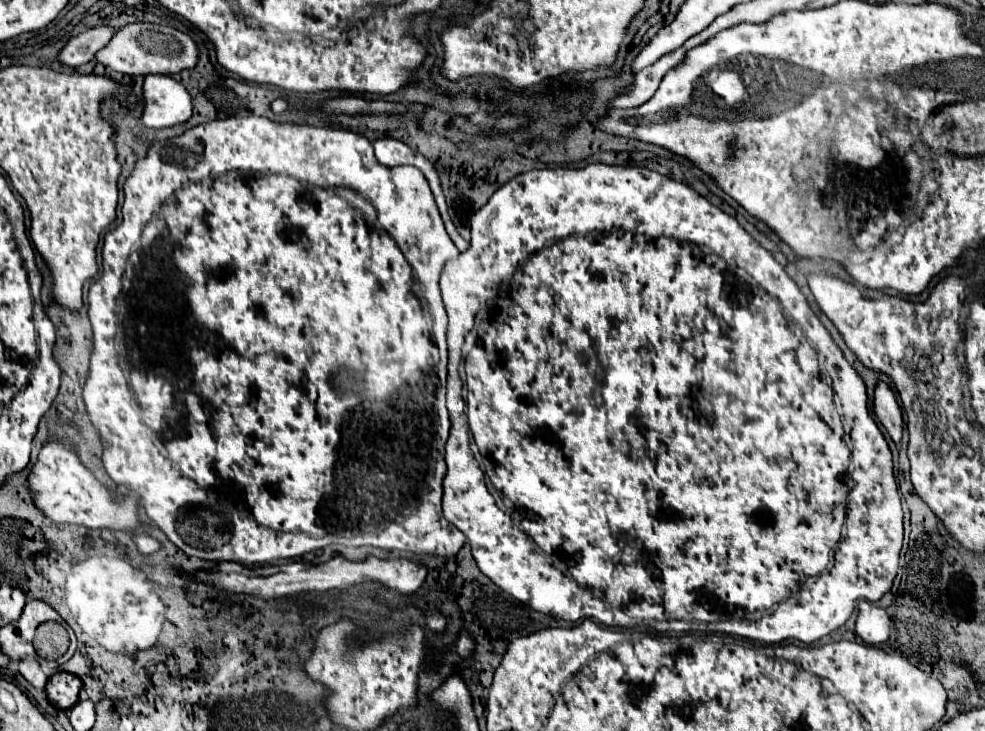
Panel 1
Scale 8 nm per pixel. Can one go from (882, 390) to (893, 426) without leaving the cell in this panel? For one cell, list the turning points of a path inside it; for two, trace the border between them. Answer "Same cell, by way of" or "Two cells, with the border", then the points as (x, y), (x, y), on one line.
Same cell, by way of (889, 424)

